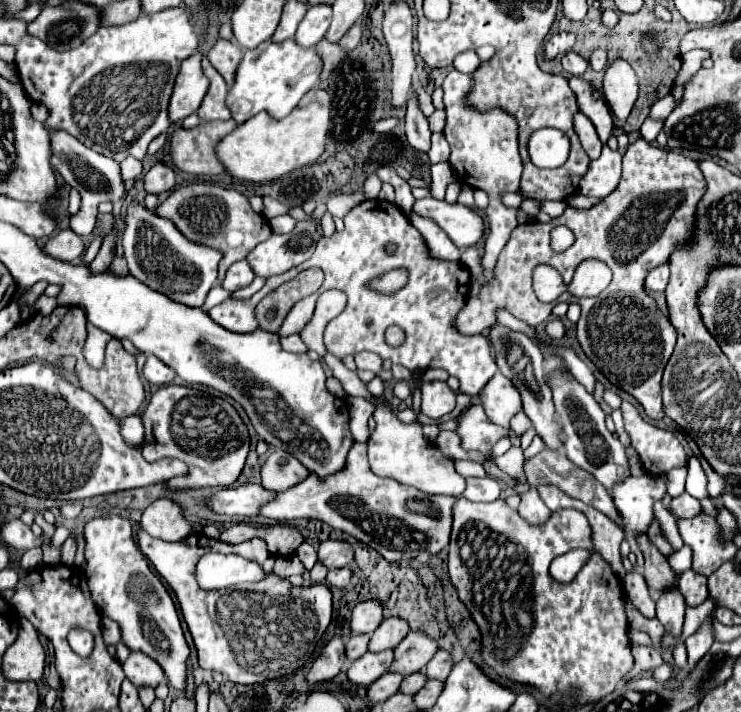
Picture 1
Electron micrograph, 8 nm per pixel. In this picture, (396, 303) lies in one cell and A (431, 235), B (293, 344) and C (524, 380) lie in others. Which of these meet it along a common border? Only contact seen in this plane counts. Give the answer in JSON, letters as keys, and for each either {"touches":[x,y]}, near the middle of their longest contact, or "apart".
{"A":{"touches":[424,244]},"B":{"touches":[288,334]},"C":{"touches":[493,353]}}

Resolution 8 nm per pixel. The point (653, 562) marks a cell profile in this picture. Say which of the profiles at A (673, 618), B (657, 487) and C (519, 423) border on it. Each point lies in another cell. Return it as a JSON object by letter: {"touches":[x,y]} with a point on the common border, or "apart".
{"A":{"touches":[666,588]},"B":{"touches":[637,537]},"C":"apart"}

